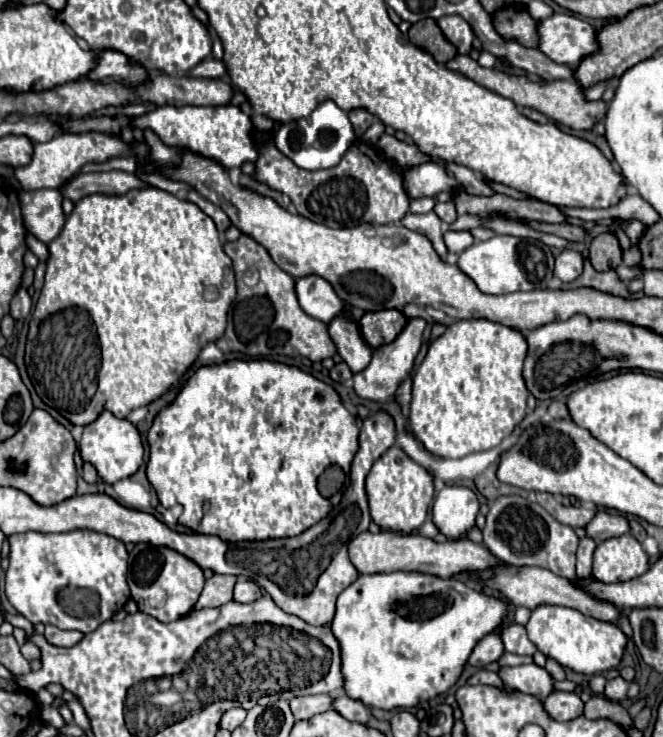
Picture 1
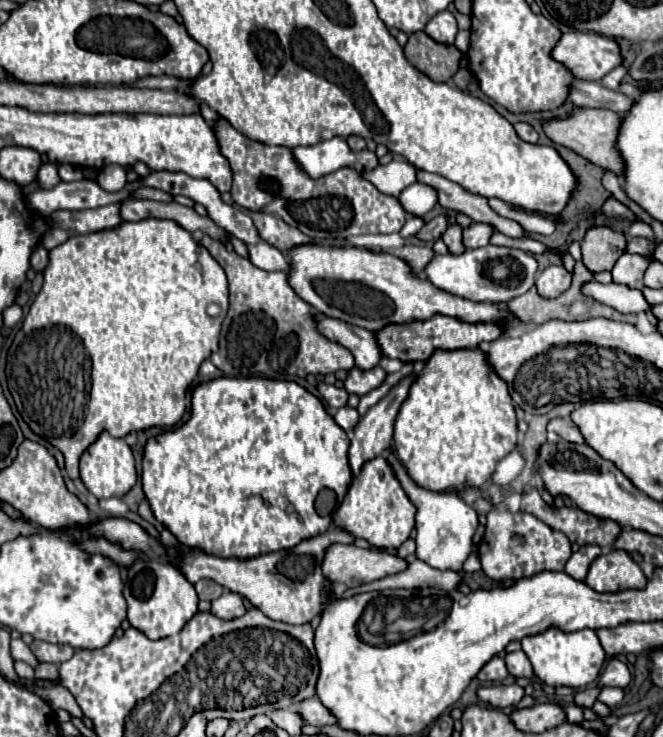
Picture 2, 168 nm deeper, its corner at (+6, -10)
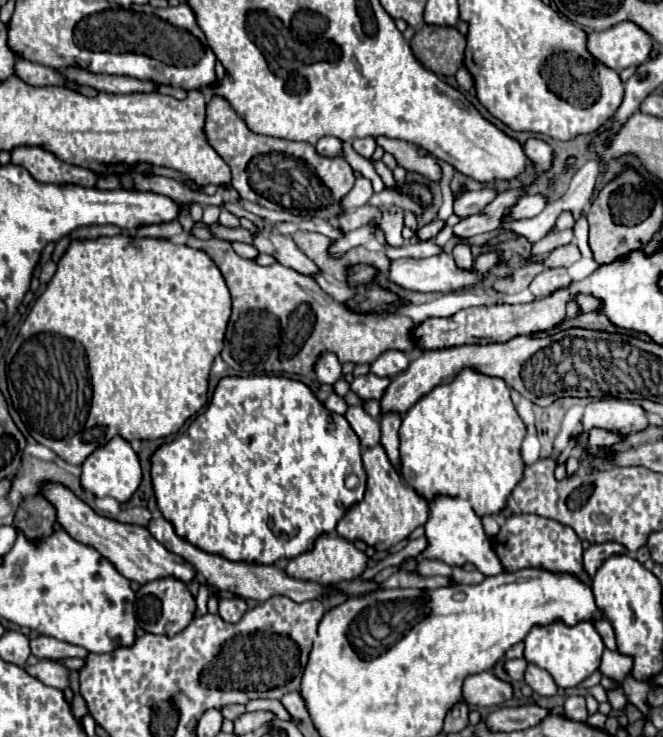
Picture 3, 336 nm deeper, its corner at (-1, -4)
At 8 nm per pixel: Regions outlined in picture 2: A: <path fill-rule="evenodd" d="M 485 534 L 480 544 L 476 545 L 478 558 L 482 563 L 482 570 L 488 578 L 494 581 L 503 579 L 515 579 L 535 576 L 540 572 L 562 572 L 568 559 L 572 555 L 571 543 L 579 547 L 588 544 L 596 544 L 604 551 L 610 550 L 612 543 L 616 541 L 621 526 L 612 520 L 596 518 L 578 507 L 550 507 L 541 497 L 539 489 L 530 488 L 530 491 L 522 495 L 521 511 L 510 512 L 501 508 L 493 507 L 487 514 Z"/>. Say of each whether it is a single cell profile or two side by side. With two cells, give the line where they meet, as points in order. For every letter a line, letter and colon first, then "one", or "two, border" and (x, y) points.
A: two, border (521, 511), (533, 513), (553, 529), (561, 531), (571, 542)

